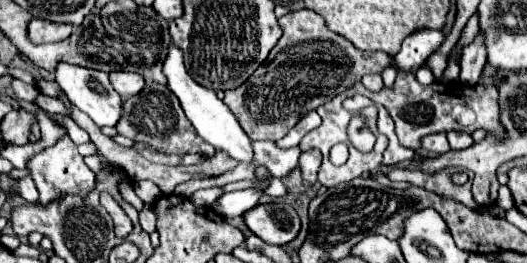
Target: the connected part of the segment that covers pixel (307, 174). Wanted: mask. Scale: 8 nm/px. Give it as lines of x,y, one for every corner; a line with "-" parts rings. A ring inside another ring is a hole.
310,149
310,151
304,151
300,155
300,169
302,169
304,181
316,183
316,175
318,175
320,163
322,163
322,153
318,149

